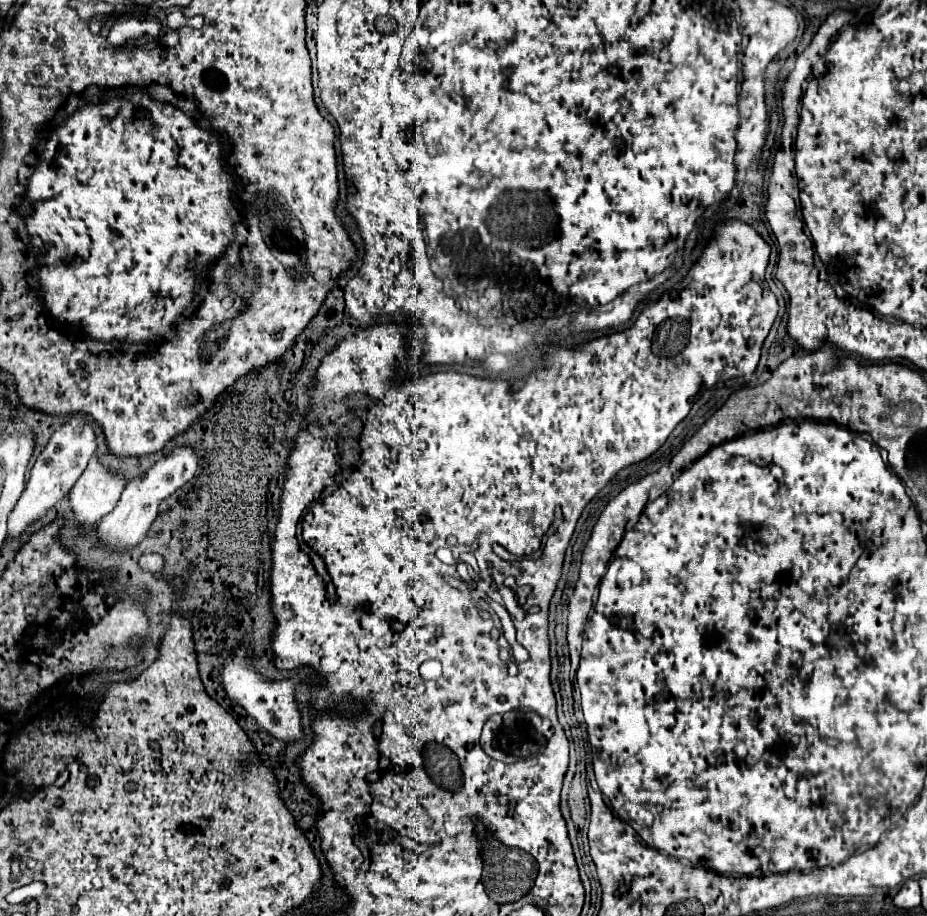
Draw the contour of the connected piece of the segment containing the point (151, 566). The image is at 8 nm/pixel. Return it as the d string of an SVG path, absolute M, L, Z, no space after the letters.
M142 555L142 569L154 575L160 575L164 569L164 559L160 555Z

